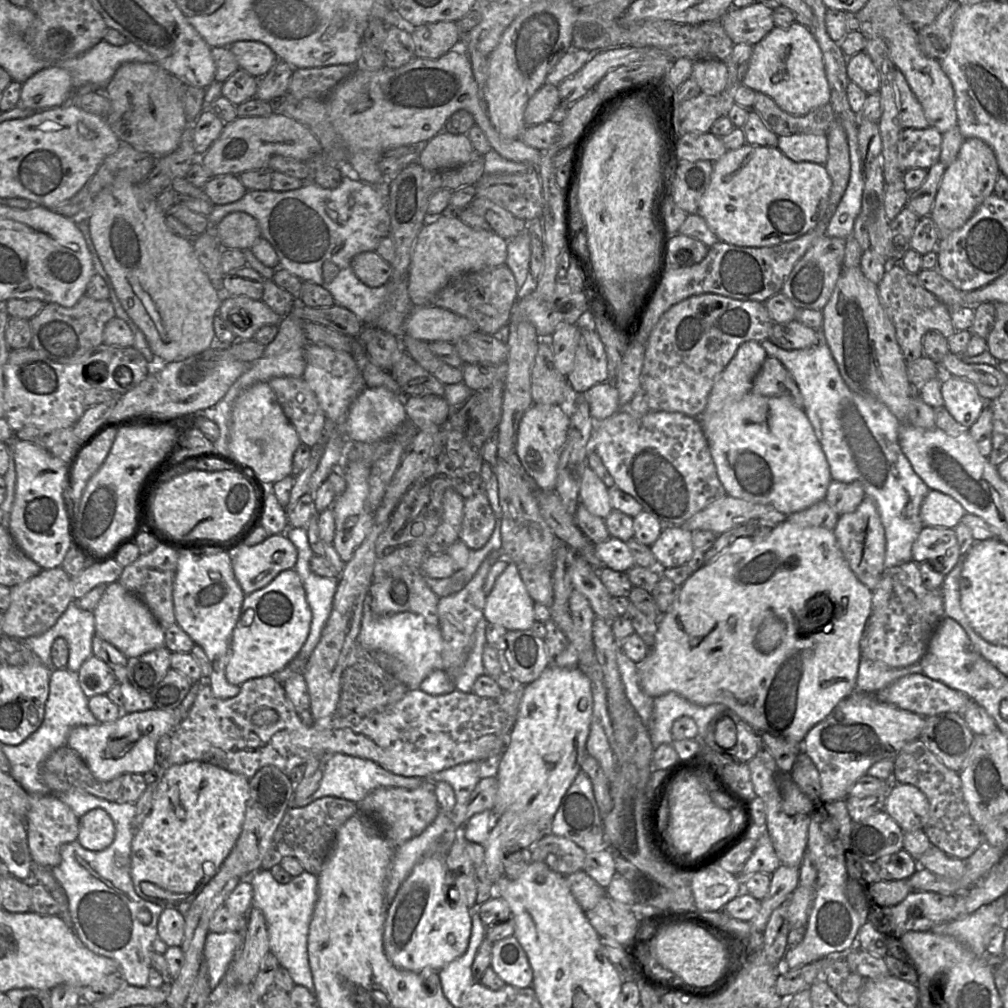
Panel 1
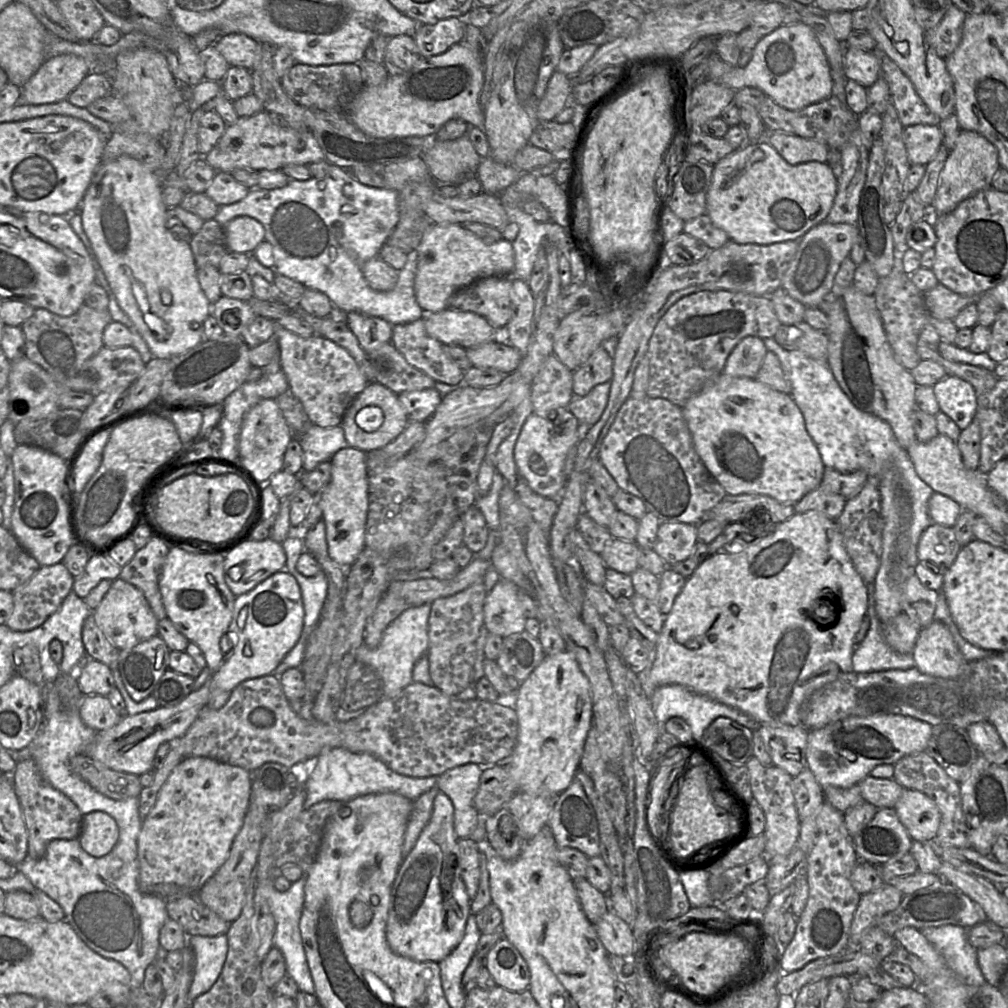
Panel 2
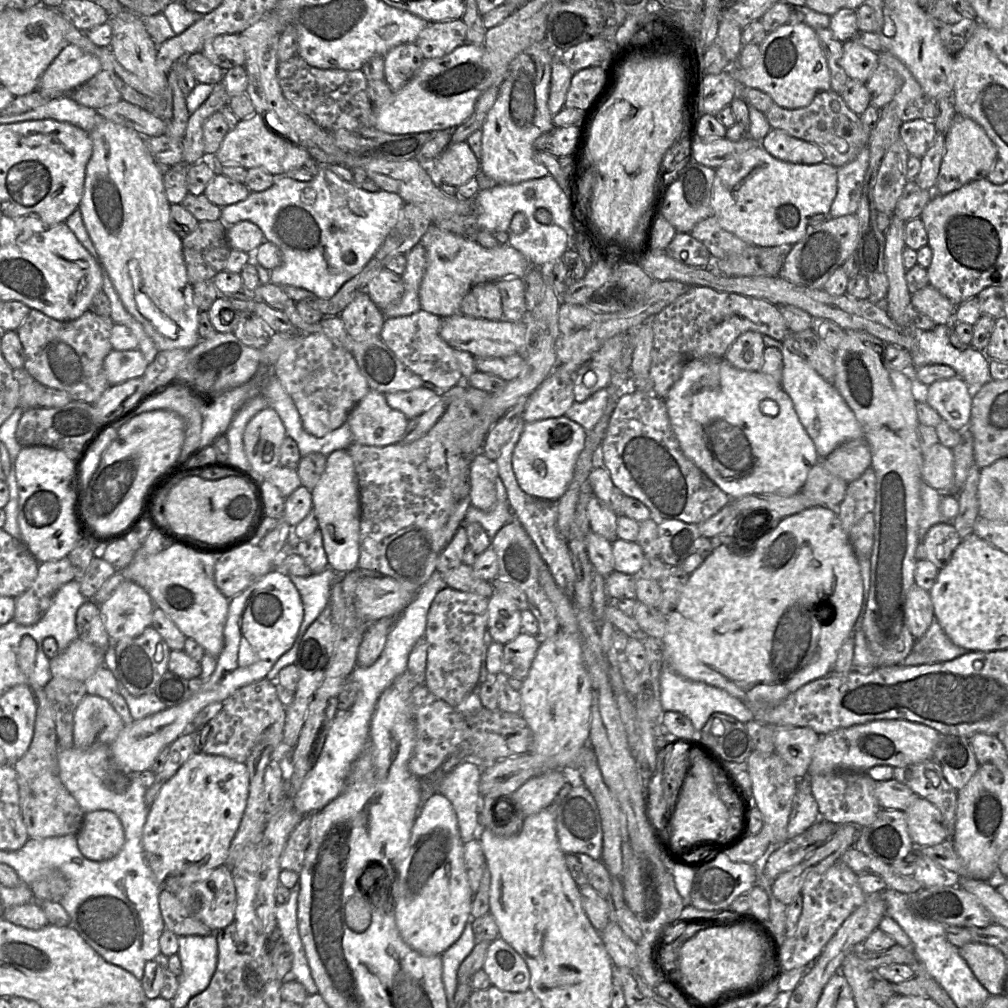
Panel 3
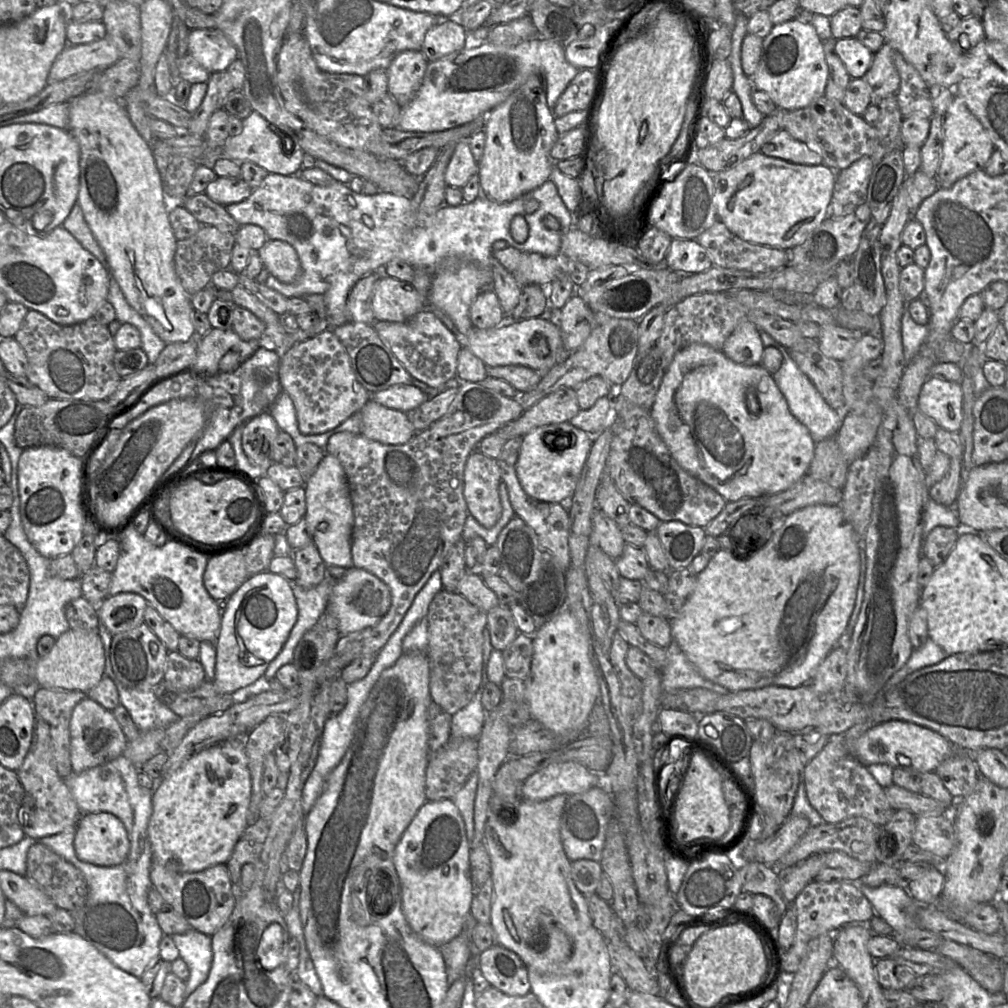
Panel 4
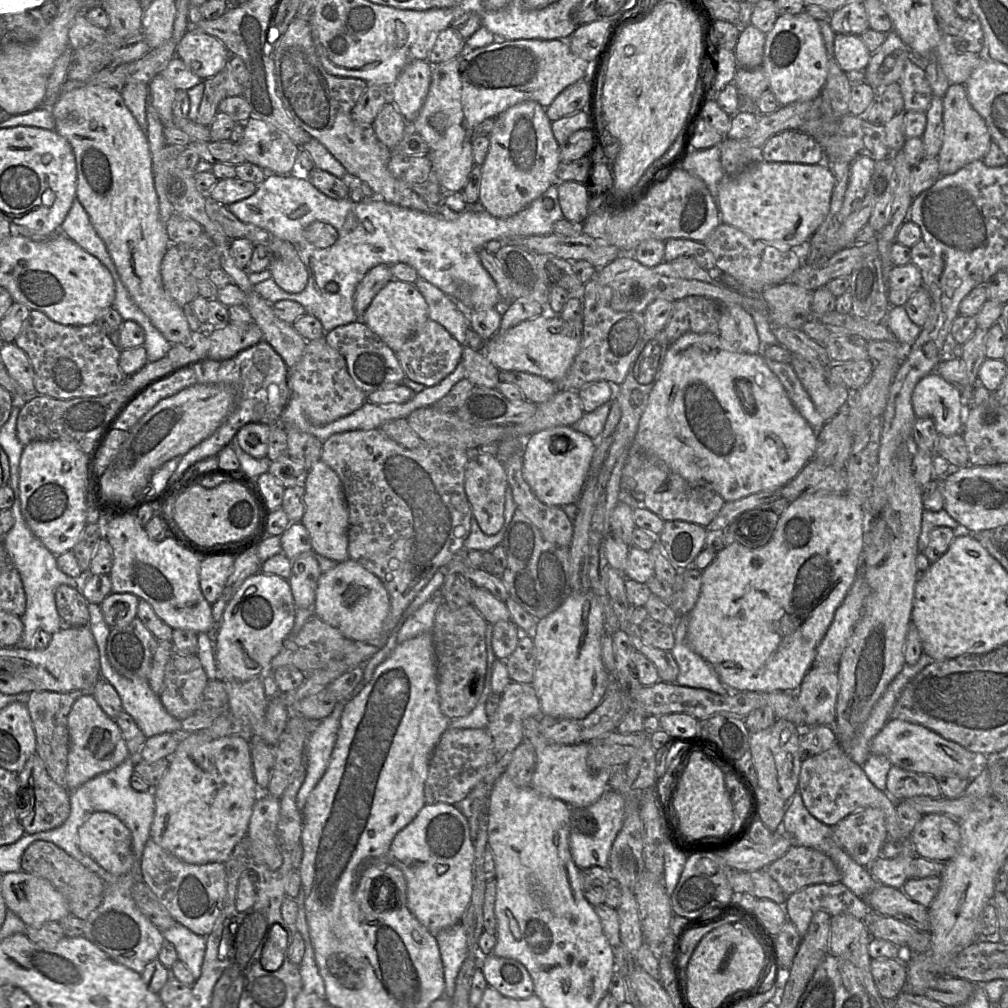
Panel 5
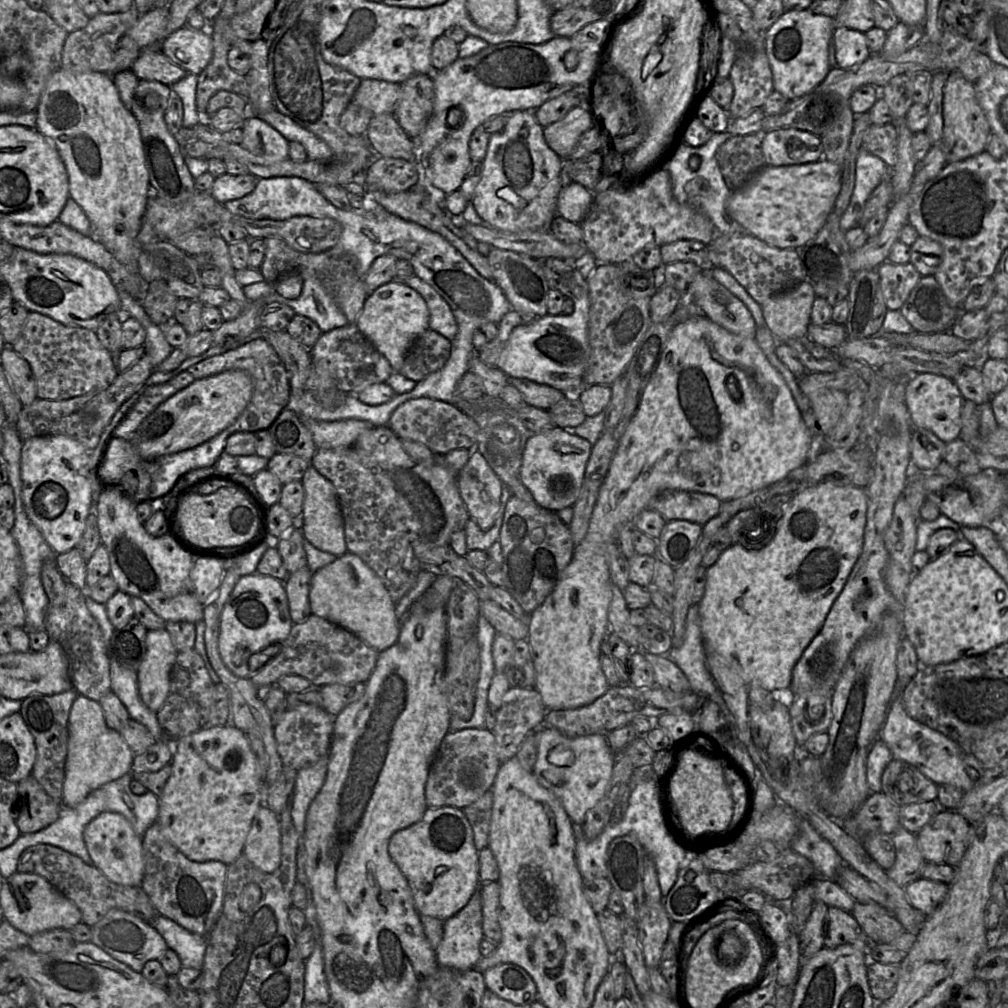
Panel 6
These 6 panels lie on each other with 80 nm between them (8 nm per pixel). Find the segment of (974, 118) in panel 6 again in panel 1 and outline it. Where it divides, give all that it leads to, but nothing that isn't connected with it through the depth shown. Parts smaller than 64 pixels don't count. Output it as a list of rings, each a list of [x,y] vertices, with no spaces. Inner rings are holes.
[[[979,138],[963,141],[957,158],[945,169],[930,214],[936,224],[939,240],[962,227],[976,208],[994,193],[1000,173],[996,155],[986,142]]]

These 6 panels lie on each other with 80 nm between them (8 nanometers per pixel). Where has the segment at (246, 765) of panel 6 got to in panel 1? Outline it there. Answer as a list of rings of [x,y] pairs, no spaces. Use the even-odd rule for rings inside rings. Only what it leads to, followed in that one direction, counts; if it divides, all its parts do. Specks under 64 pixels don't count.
[[[191,761],[168,765],[157,786],[150,813],[136,829],[131,844],[130,873],[138,896],[164,908],[184,910],[218,873],[242,831],[249,779],[216,765]]]

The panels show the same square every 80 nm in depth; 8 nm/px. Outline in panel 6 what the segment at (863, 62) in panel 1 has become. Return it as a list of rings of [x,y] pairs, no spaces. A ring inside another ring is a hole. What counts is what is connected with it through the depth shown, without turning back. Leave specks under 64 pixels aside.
[[[837,25],[833,32],[837,67],[859,65],[871,56],[865,33]]]

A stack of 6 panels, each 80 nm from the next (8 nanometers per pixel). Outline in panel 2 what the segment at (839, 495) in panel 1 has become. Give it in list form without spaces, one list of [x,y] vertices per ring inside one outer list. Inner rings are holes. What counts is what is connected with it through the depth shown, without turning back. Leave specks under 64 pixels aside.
[[[826,467],[820,487],[827,493],[843,496],[847,501],[859,494],[868,479],[869,475],[863,470],[841,473]]]

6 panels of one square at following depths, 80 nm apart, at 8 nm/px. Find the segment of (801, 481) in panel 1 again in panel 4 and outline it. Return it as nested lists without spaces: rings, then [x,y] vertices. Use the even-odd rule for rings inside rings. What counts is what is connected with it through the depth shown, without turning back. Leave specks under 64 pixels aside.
[[[690,344],[676,353],[673,361],[664,373],[653,405],[650,408],[650,413],[659,436],[677,463],[688,473],[716,490],[727,502],[738,501],[743,498],[762,498],[789,489],[804,475],[808,474],[808,469],[814,456],[815,441],[808,428],[791,413],[788,403],[777,386],[773,375],[761,364],[747,366],[735,363],[723,351],[716,350],[705,344]]]

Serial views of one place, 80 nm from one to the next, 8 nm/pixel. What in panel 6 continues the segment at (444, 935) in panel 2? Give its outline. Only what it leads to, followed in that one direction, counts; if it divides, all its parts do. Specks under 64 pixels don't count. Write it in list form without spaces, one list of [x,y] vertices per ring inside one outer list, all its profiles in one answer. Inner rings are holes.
[[[427,807],[420,821],[391,836],[388,852],[408,881],[419,915],[445,922],[469,902],[478,888],[479,855],[463,809]]]

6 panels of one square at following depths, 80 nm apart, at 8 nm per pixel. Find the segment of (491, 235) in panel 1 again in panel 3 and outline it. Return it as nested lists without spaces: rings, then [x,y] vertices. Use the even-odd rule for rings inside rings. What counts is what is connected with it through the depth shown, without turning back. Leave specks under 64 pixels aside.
[[[434,224],[420,244],[427,253],[427,267],[419,289],[421,309],[441,318],[460,313],[461,302],[473,286],[509,277],[523,279],[532,268],[530,261],[509,244],[487,249],[471,237],[442,230]]]

